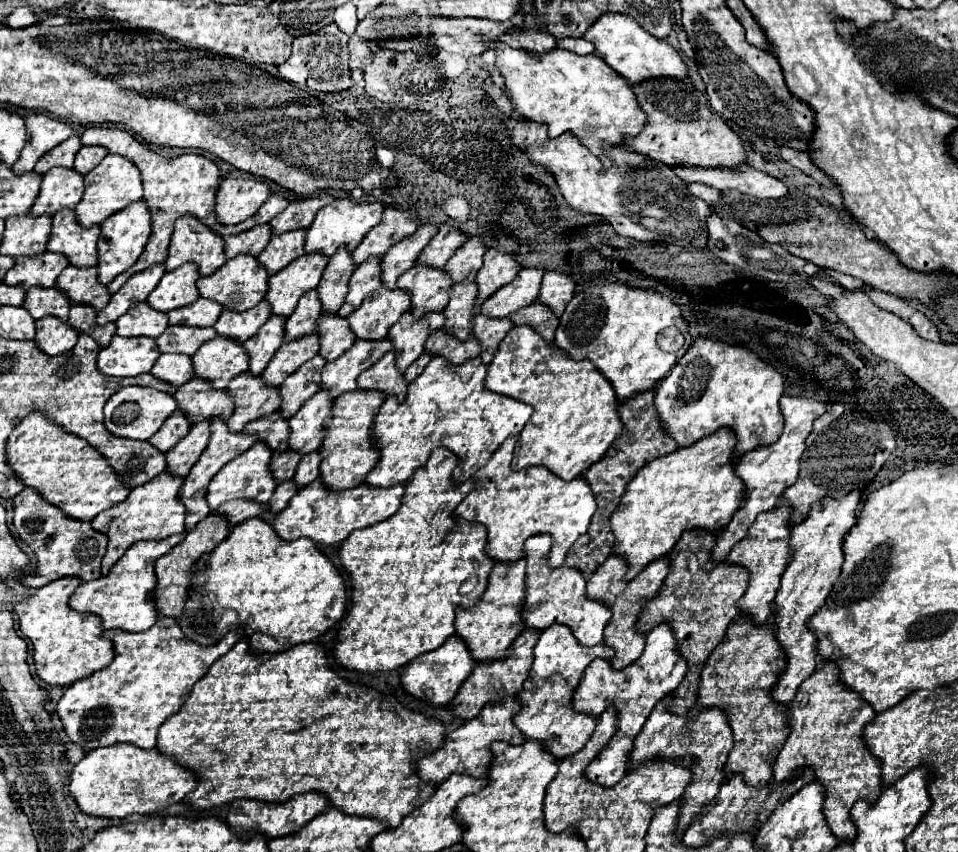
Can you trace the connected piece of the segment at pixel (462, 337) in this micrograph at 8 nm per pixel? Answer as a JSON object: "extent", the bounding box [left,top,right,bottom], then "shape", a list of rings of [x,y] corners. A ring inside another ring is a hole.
{"extent":[444,281,476,341],"shape":[[[464,281],[462,285],[454,285],[450,289],[450,303],[444,309],[444,329],[452,329],[458,341],[466,341],[470,337],[470,321],[474,313],[476,285]]]}

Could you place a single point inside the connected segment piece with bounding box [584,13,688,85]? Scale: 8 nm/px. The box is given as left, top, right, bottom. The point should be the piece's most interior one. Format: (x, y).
(619, 40)

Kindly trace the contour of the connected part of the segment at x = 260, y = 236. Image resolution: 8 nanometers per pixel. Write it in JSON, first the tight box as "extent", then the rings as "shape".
{"extent":[224,225,272,259],"shape":[[[258,225],[250,231],[244,231],[240,235],[230,235],[224,237],[224,249],[226,249],[226,259],[234,259],[240,253],[250,253],[258,257],[258,253],[268,245],[272,237],[270,225]]]}

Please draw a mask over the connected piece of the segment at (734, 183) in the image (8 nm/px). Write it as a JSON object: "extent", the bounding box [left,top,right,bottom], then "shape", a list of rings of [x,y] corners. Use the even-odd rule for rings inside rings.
{"extent":[674,165,788,199],"shape":[[[742,165],[740,169],[700,169],[700,167],[676,167],[674,173],[682,181],[698,181],[720,191],[736,189],[744,195],[758,199],[782,199],[788,189],[776,177],[770,177],[762,171],[756,171],[750,165]]]}

